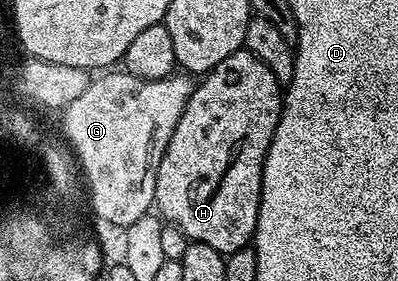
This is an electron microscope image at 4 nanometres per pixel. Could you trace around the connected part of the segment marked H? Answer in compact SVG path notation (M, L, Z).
M245 48L225 56L221 64L202 75L177 120L177 128L173 128L169 148L165 148L157 168L154 209L159 210L164 223L175 226L188 240L209 244L209 248L224 256L252 245L261 204L263 165L283 111L283 96L273 72Z

